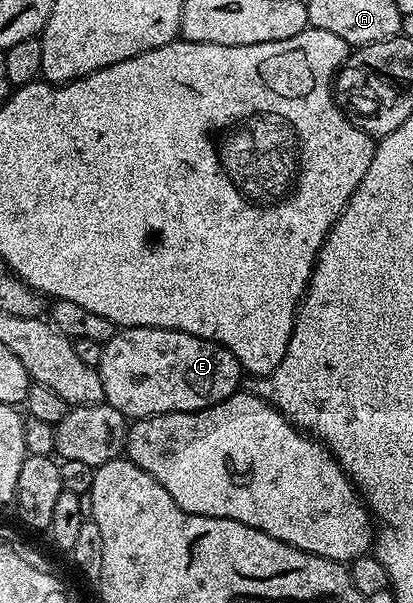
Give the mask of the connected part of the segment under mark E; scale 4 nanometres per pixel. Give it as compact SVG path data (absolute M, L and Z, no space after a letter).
M124 328L115 331L112 339L102 345L97 369L104 386L105 403L120 410L120 414L131 421L169 412L199 412L239 391L241 384L238 383L244 377L242 365L224 346L171 328Z

